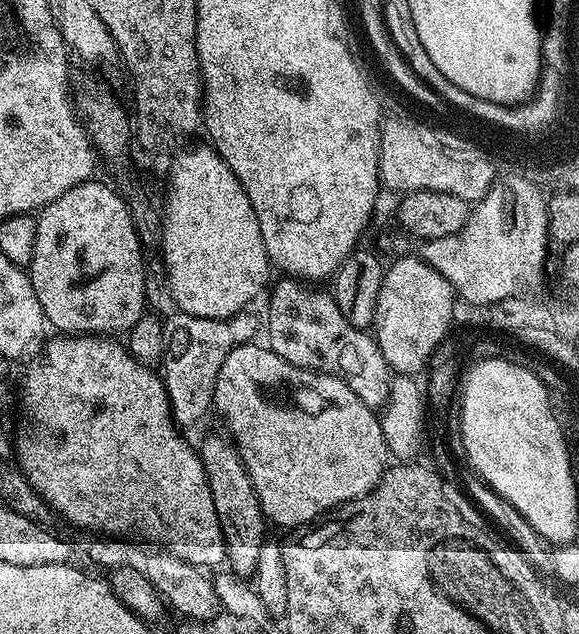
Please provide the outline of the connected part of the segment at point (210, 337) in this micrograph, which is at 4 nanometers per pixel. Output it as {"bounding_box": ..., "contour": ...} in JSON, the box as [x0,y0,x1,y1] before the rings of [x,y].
{"bounding_box":[161,311,234,427],"contour":[[[180,311],[165,317],[164,351],[162,353],[161,370],[165,382],[165,393],[168,395],[169,408],[174,422],[181,427],[193,425],[201,420],[213,405],[214,385],[223,359],[234,348],[233,341],[225,341],[221,331],[221,319],[192,316]]]}

